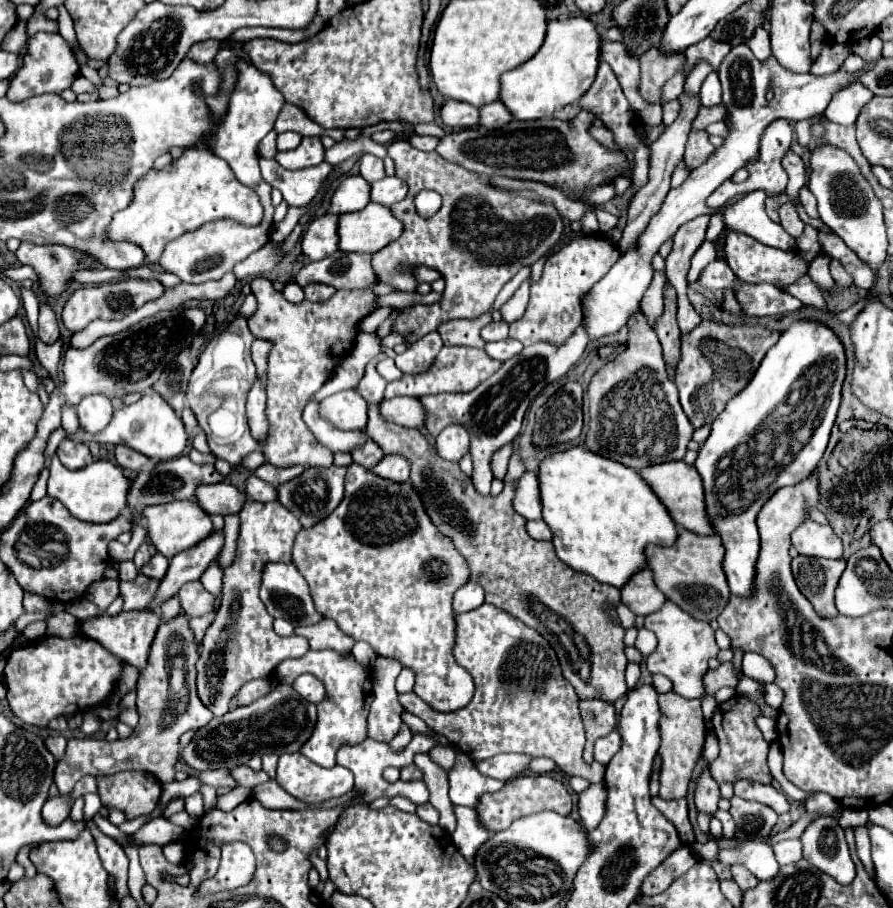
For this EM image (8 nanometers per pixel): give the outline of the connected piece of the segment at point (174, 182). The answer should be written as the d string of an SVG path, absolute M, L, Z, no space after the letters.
M199 141L191 147L187 147L183 151L183 155L177 161L173 161L169 167L149 169L135 183L133 201L127 209L115 213L113 223L109 225L109 237L111 239L129 239L129 241L137 243L143 249L147 263L159 263L159 257L169 241L181 237L187 231L199 229L205 223L219 221L219 219L231 219L241 225L247 225L247 227L257 227L263 219L263 207L261 207L257 193L253 189L245 187L243 183L239 183L237 177L233 175L233 171L227 167L227 163L223 159L215 157L215 153L209 149L209 145Z

